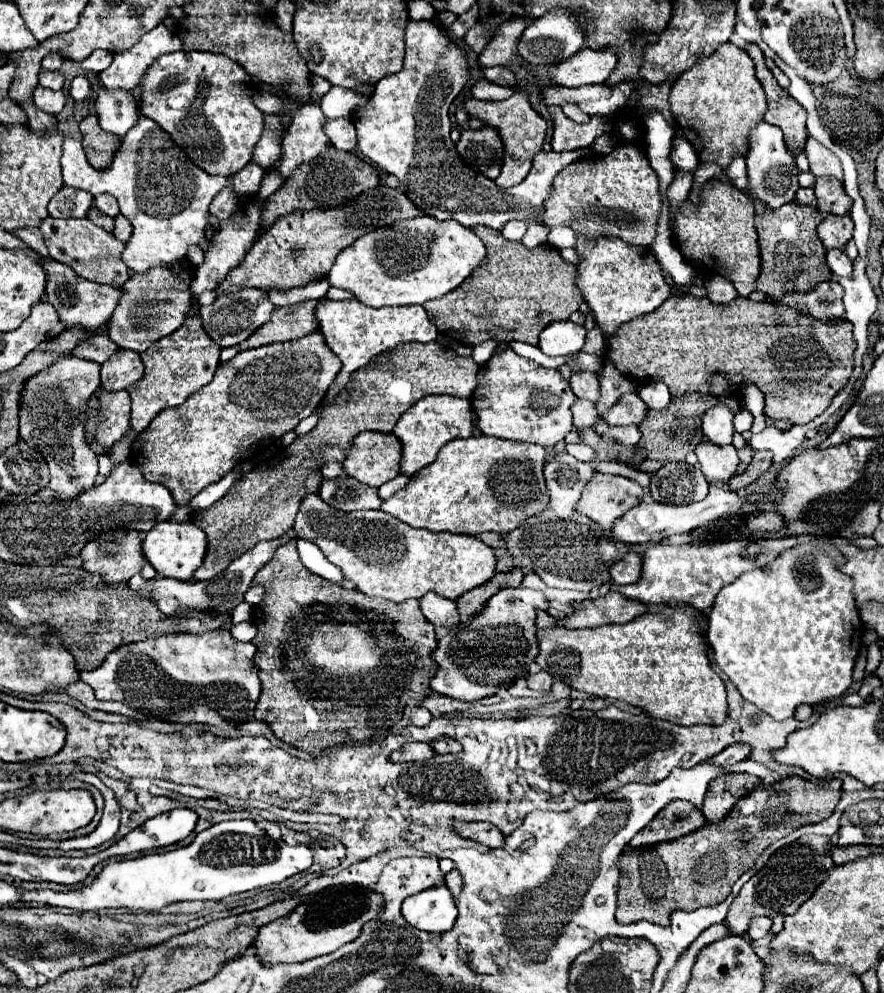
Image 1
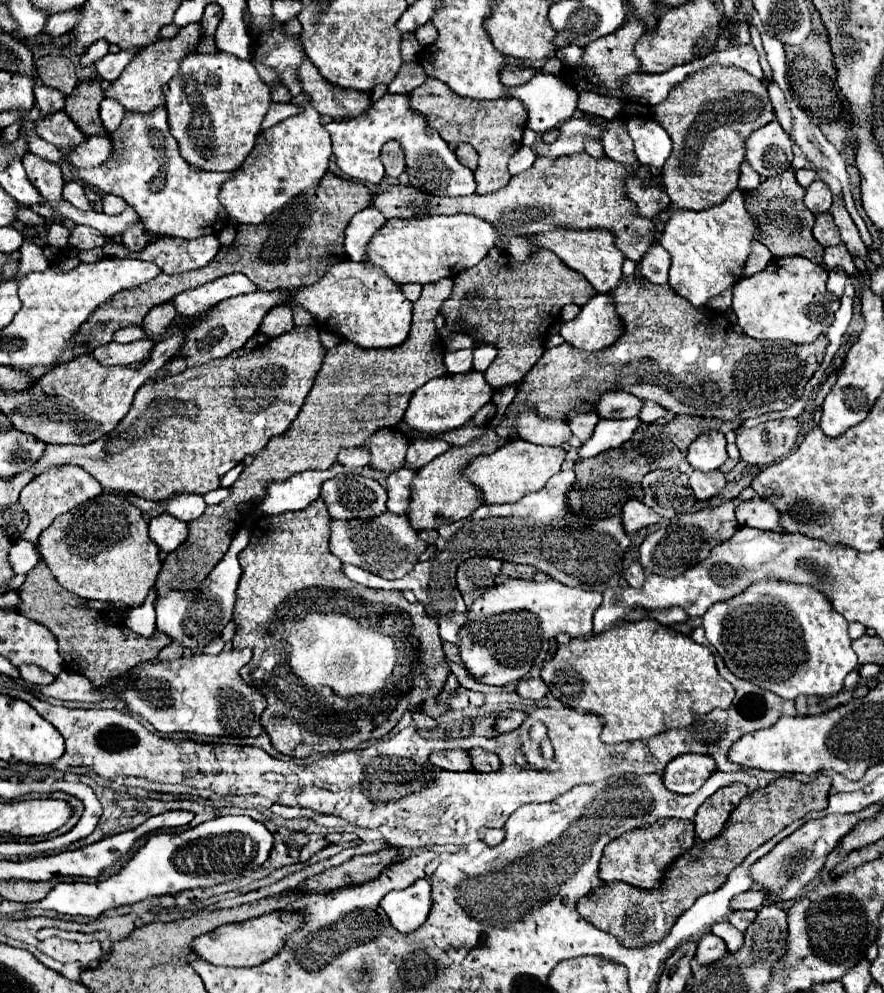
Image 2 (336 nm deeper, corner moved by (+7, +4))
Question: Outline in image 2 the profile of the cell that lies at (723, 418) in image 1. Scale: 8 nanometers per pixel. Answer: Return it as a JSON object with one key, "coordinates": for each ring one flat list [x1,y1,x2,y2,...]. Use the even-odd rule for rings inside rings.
{"coordinates":[[718,430,704,432,700,438,696,438,690,444,688,456,686,456,690,466,696,470,702,470,702,472,720,468,726,458,728,458,726,456,726,438]]}

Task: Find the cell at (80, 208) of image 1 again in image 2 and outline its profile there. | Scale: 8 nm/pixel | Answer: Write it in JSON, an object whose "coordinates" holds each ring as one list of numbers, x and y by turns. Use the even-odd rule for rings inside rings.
{"coordinates":[[70,180,70,182,64,184,62,196,64,196,64,200,68,200,70,204,74,204,80,210,90,210,92,208,88,198,84,196,84,186,80,182,76,182,76,180]]}

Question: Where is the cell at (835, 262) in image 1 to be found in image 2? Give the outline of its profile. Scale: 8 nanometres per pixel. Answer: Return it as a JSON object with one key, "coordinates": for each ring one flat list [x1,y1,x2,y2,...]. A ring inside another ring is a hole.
{"coordinates":[[832,268,830,270,830,278,828,278,828,290,834,294,834,296,842,296,844,292,844,284,848,280,848,274,842,270,842,268]]}

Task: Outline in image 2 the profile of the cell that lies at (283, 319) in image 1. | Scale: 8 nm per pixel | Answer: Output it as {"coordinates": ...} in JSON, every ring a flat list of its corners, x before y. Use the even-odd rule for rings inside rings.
{"coordinates":[[276,306,276,308,272,308,264,316,258,332,264,334,264,336,268,336,268,338,276,338,276,336,280,336,284,332,290,332,292,328,294,328,292,308,288,308,288,306]]}

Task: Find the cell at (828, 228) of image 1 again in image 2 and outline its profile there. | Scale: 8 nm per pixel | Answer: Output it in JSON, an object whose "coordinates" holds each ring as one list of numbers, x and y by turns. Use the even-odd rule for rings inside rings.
{"coordinates":[[818,214,816,216,816,224,814,224,814,238,822,244,822,246,836,246,840,244,840,232,834,226,832,214]]}

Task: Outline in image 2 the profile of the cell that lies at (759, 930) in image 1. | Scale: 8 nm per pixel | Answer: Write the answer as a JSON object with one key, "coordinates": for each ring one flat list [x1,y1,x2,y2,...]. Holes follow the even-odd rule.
{"coordinates":[[738,910,738,912,728,914,728,922,732,926,736,926,740,932,746,932,748,924,752,924,754,918,756,918,756,912,754,910]]}

